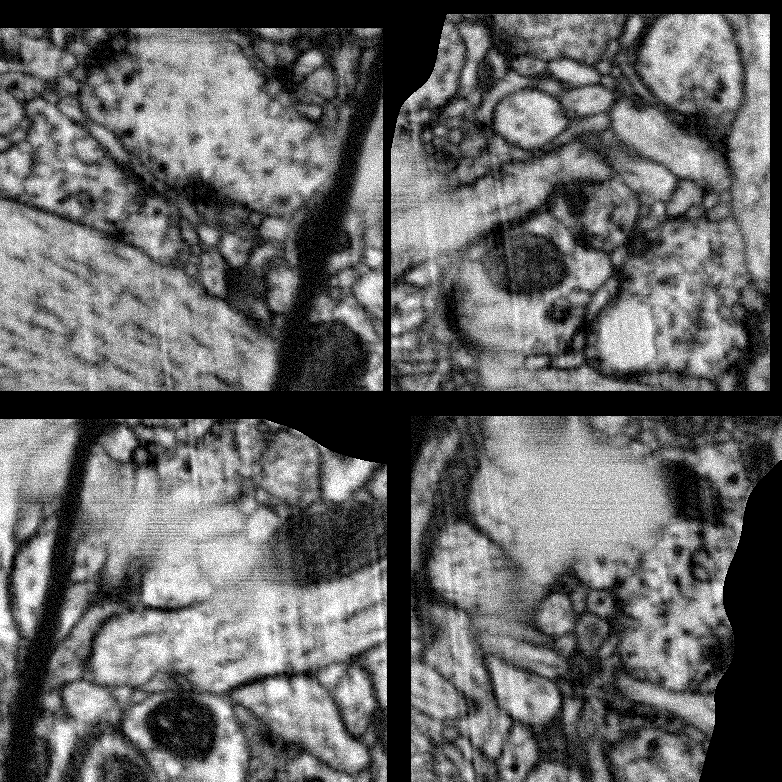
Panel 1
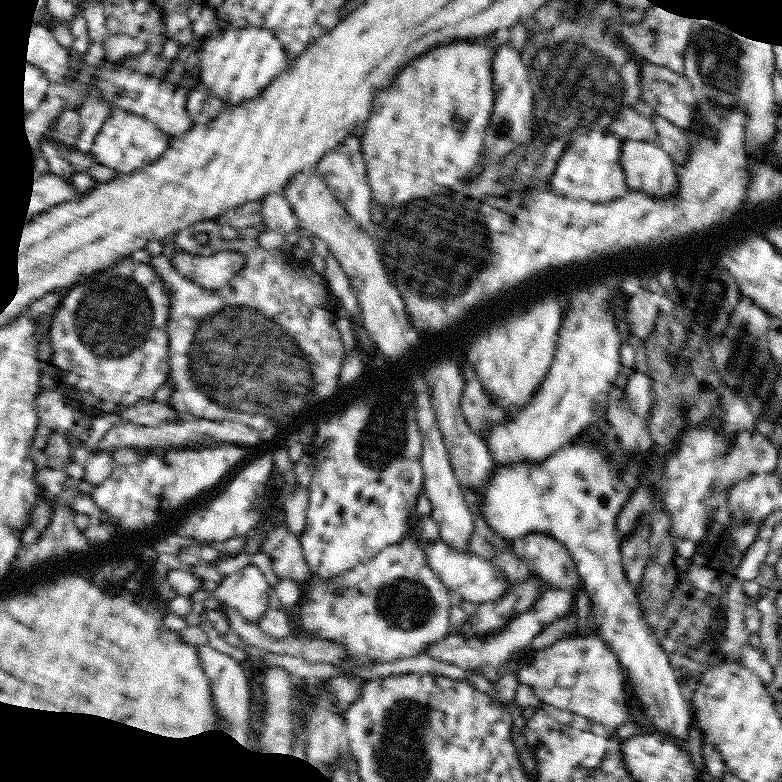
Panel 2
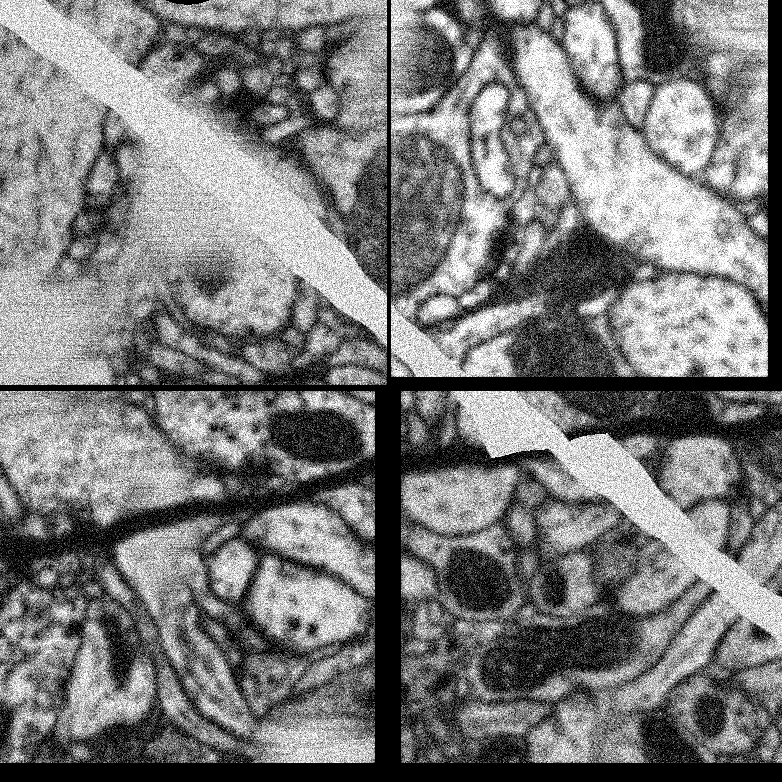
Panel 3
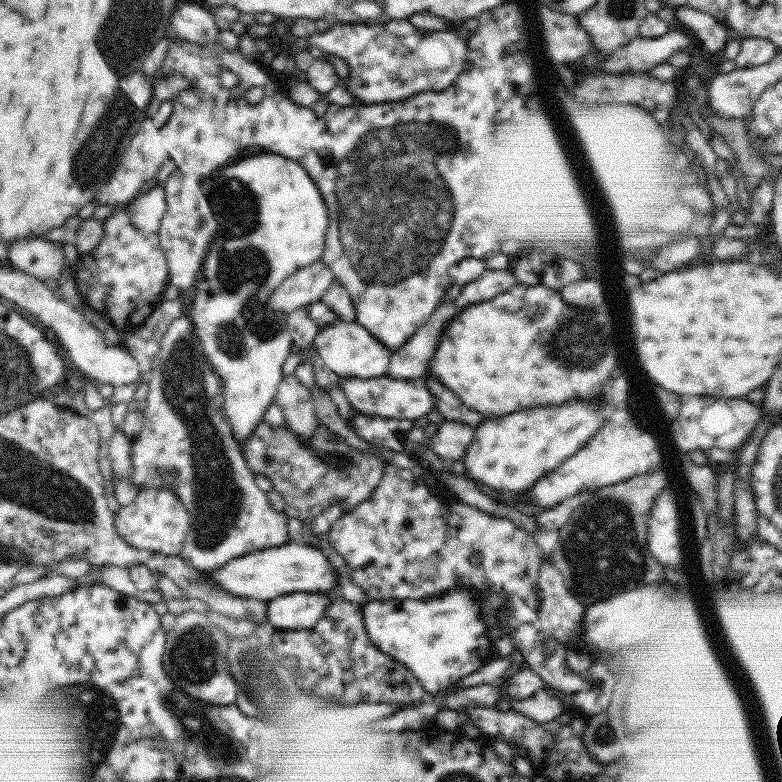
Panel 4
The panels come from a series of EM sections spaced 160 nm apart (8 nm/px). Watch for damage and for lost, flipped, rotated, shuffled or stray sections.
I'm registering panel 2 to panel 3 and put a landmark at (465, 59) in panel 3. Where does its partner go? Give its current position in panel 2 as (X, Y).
(129, 272)

